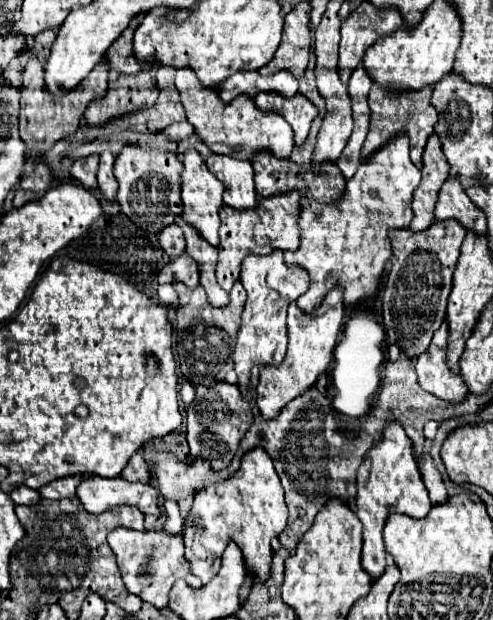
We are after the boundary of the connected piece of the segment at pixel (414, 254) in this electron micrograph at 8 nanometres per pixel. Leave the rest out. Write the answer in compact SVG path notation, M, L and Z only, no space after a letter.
M435 220L427 230L413 232L409 228L393 228L389 230L391 244L393 244L393 256L391 256L391 268L385 282L383 292L383 326L385 326L385 338L387 344L395 344L405 352L407 356L413 356L413 360L427 350L435 330L445 320L447 312L447 298L453 288L453 270L459 258L459 248L465 240L465 228L459 220Z

